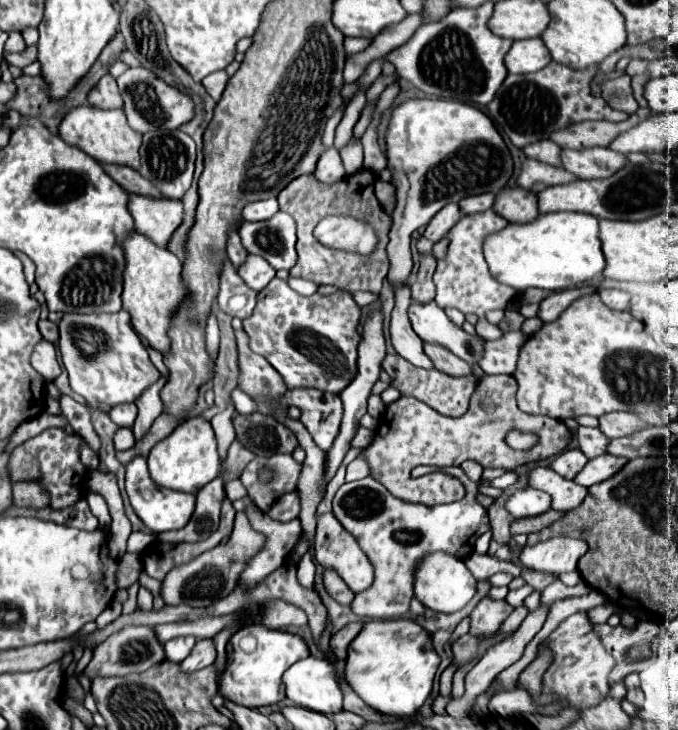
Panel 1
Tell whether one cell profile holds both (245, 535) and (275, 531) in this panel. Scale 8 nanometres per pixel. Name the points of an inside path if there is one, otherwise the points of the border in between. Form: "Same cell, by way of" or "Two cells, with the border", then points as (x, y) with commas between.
Two cells, with the border (239, 585), (240, 576), (248, 567), (250, 560), (258, 552), (261, 552), (266, 545), (266, 535), (254, 530), (245, 512)

